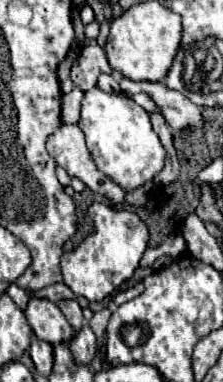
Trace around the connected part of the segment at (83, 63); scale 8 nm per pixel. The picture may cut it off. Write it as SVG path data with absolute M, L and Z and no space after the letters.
M89 43L89 47L85 47L79 55L79 59L75 61L75 65L71 67L71 79L77 87L79 87L83 92L88 90L83 90L84 85L87 88L90 85L95 87L97 83L97 77L100 73L107 73L111 75L113 69L111 69L109 63L107 63L107 57L105 57L105 51L103 47L99 47L97 43Z

